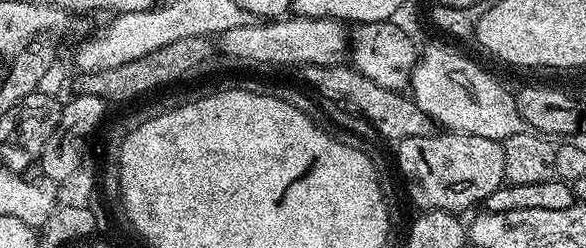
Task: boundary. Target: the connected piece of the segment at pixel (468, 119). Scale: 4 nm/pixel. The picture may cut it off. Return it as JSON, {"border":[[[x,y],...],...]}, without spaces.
{"border":[[[442,43],[421,48],[408,91],[414,104],[424,109],[435,125],[456,135],[501,141],[527,130],[524,117],[520,117],[515,92],[510,92],[496,76],[489,75],[476,60]]]}

